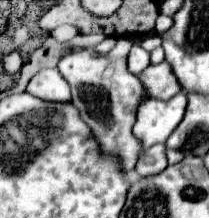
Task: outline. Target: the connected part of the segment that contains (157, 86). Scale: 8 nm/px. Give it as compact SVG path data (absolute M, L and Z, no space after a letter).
M166 60L156 66L148 66L142 74L138 74L138 78L146 86L150 98L170 100L180 92L180 82L176 82L176 76L172 74L172 66L168 66Z

